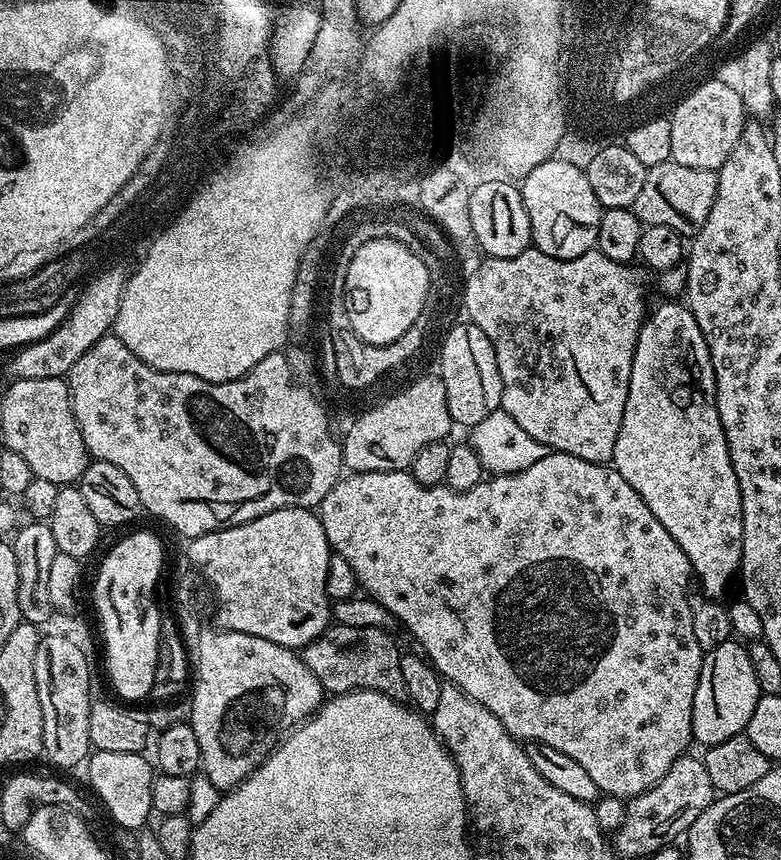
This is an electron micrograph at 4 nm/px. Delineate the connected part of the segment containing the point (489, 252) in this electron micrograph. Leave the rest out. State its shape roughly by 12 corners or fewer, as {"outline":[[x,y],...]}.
{"outline":[[484,180],[470,191],[479,251],[514,258],[532,244],[519,187]]}

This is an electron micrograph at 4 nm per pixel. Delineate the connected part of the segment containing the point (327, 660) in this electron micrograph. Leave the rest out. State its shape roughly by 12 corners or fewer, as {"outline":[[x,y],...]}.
{"outline":[[333,623],[303,648],[325,693],[403,701],[402,649],[386,628]]}

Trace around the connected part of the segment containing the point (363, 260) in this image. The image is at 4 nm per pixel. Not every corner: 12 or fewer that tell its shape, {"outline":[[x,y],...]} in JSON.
{"outline":[[398,241],[350,258],[342,287],[356,336],[389,344],[414,325],[428,272]]}

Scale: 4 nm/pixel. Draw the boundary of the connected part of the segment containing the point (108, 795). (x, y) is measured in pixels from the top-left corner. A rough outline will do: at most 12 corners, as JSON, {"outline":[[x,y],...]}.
{"outline":[[93,751],[88,780],[116,824],[153,815],[154,765],[139,752]]}

